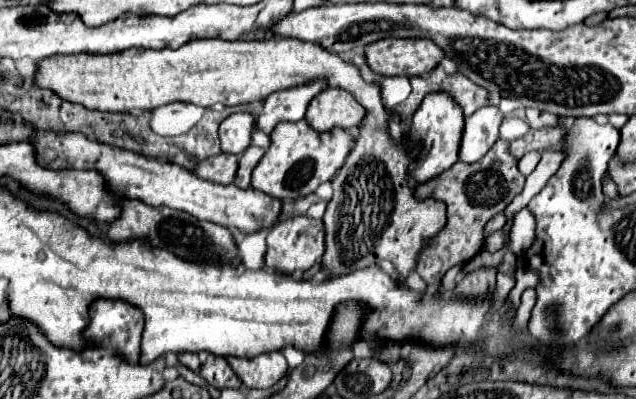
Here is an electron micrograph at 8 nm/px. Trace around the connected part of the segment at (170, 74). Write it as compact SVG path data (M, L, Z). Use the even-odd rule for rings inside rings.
M267 38L267 40L193 40L185 46L173 50L149 50L149 48L127 48L113 54L59 54L37 62L35 82L41 88L51 88L57 96L79 102L85 108L101 110L101 112L129 112L129 110L153 110L169 102L191 102L195 106L211 108L213 104L223 106L239 106L251 102L263 102L269 94L277 90L297 88L301 84L309 84L313 80L327 80L331 88L343 88L355 96L355 100L367 110L363 122L359 124L359 134L355 136L353 150L347 156L345 166L333 178L333 198L327 204L327 212L323 216L325 222L325 254L321 258L321 266L329 272L329 278L351 274L359 268L369 268L379 264L381 260L389 260L397 270L397 280L405 280L419 260L423 246L429 244L431 238L441 232L443 224L447 224L447 208L441 200L425 198L417 200L415 192L409 188L409 164L415 160L415 146L407 146L407 134L401 140L395 140L389 134L391 118L401 122L397 112L389 112L381 98L381 86L377 82L367 82L361 76L361 70L345 62L339 54L331 54L329 50L319 48L319 44L295 40L295 38Z

